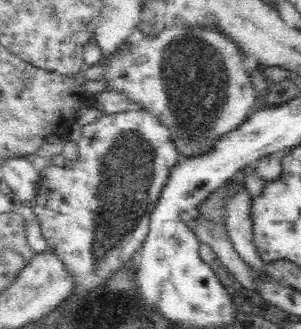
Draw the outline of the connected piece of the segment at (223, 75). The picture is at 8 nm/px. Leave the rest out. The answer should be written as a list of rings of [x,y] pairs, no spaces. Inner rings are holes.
[[[183,28],[181,33],[179,30],[164,31],[161,35],[158,35],[154,40],[141,42],[139,45],[132,45],[129,51],[120,53],[117,57],[112,57],[110,60],[105,60],[106,66],[106,80],[111,84],[110,89],[122,90],[127,94],[130,100],[134,103],[142,105],[144,109],[152,111],[152,113],[160,114],[160,117],[164,118],[164,121],[168,122],[171,126],[172,132],[176,144],[179,146],[180,156],[186,157],[187,155],[194,155],[197,153],[204,153],[212,149],[212,144],[216,138],[220,138],[222,134],[230,132],[232,129],[236,129],[243,121],[247,119],[247,114],[255,104],[256,93],[252,87],[251,81],[246,76],[248,65],[245,64],[242,57],[240,57],[240,51],[236,50],[236,43],[228,42],[228,39],[224,39],[224,35],[216,34],[216,31],[208,29],[186,29]]]

